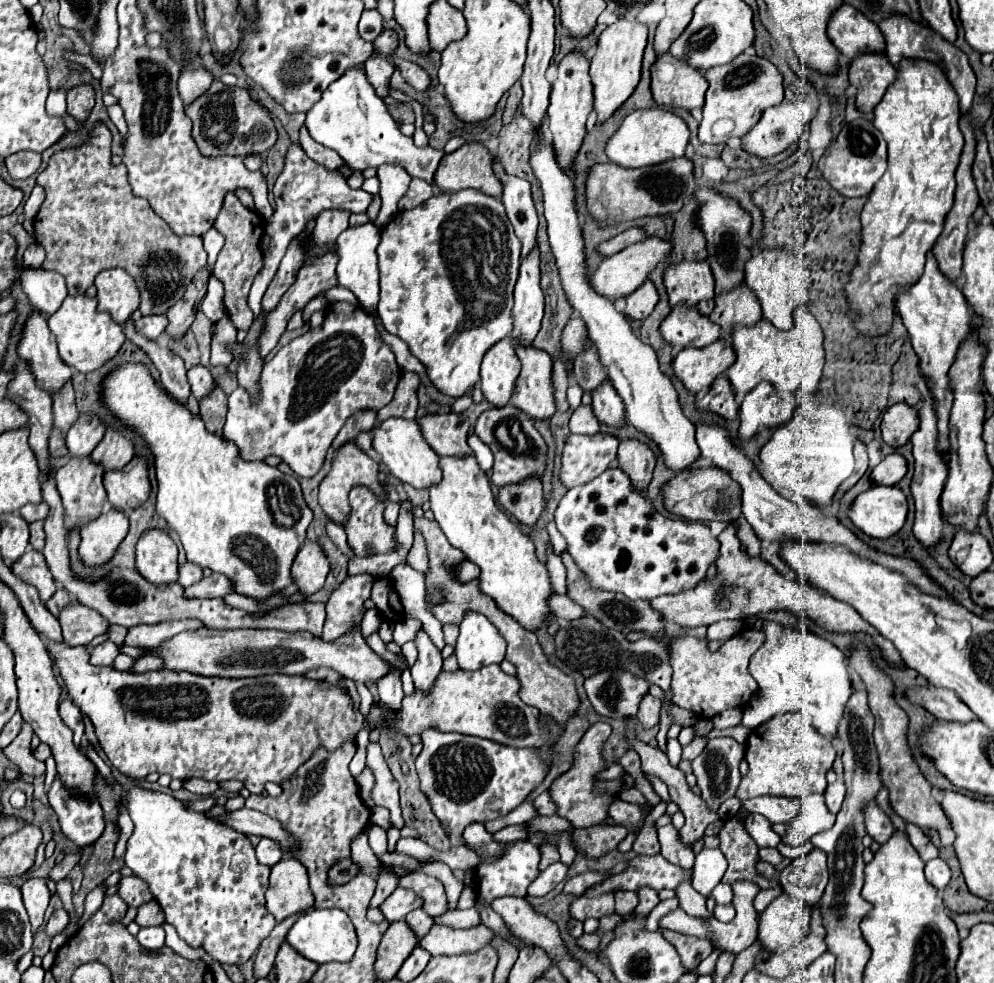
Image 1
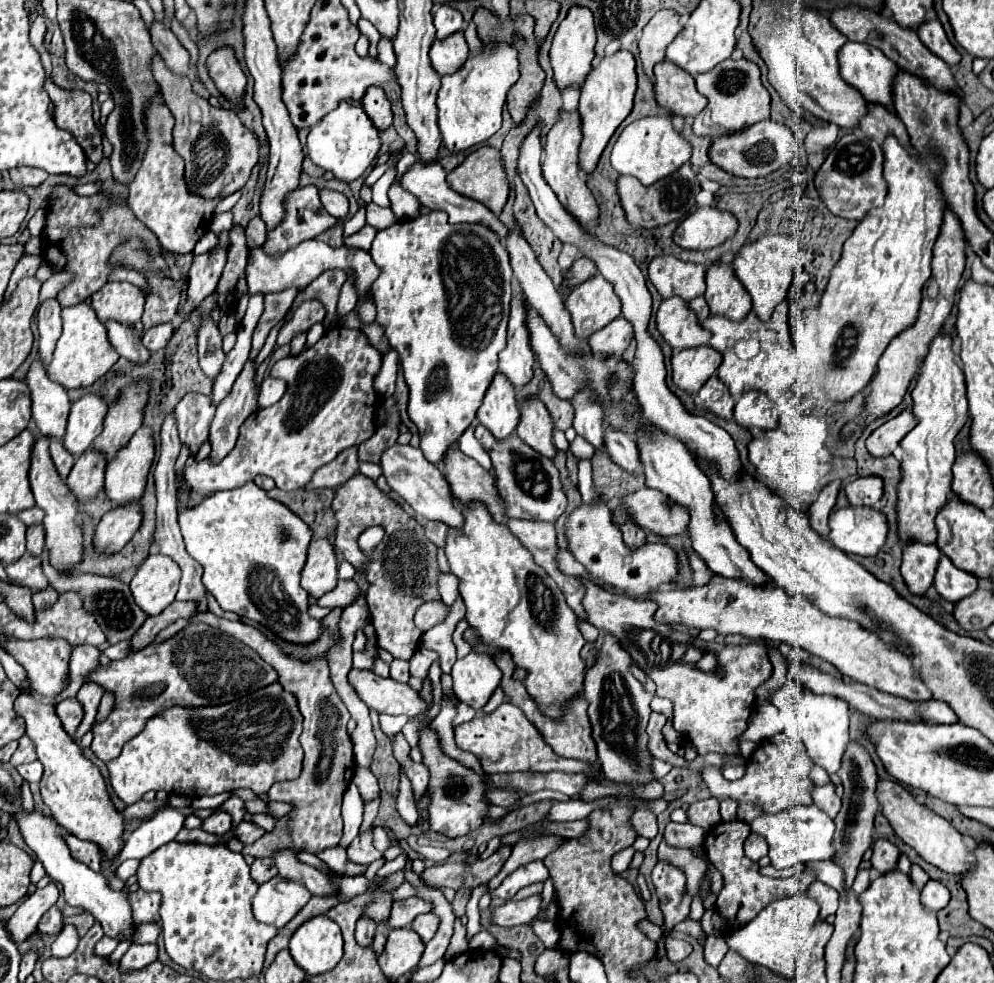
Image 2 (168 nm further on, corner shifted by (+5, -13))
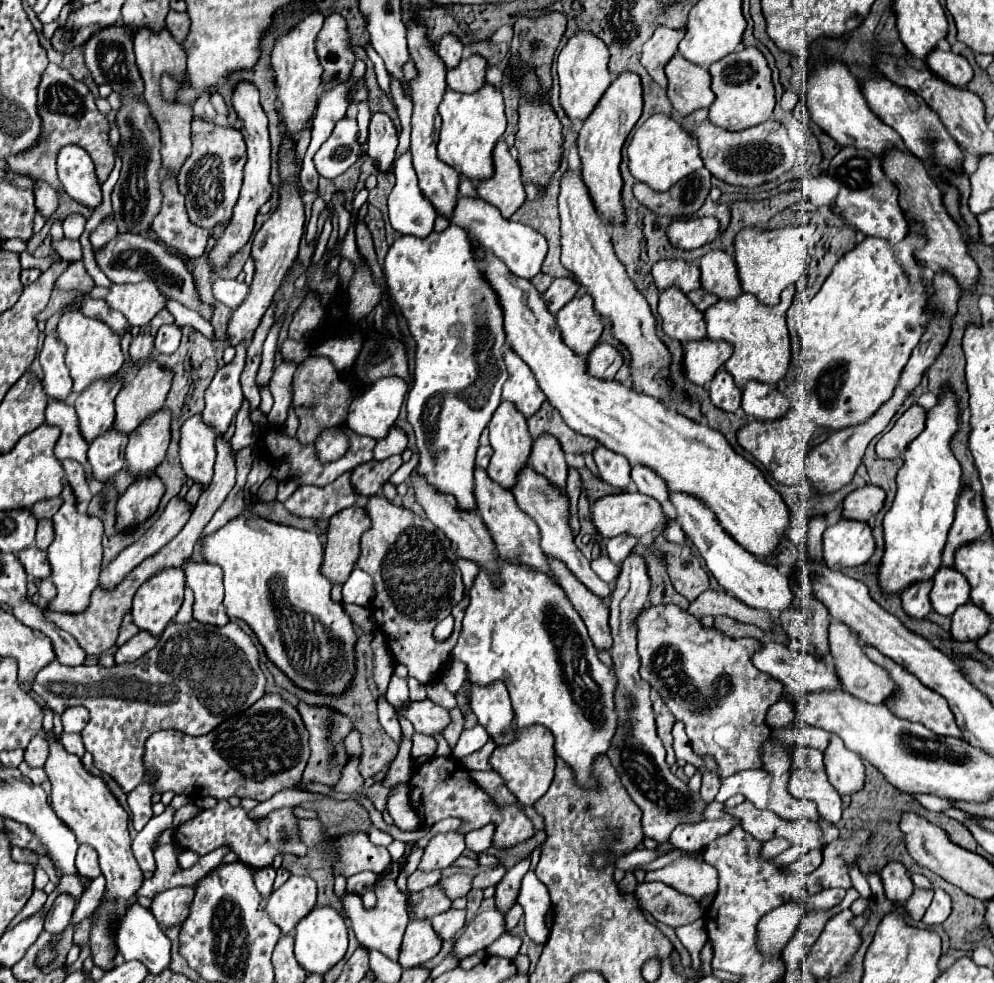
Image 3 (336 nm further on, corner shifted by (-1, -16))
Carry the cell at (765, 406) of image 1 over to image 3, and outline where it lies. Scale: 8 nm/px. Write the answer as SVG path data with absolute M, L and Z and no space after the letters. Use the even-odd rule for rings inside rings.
M751 380L743 388L741 408L749 418L777 420L789 410L789 400L777 388Z

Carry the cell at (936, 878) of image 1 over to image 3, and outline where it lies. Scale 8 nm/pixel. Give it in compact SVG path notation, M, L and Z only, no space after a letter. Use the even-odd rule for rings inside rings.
M935 890L933 902L927 908L927 912L925 912L921 922L925 926L937 926L937 924L941 924L949 916L949 912L951 912L951 898L943 890Z

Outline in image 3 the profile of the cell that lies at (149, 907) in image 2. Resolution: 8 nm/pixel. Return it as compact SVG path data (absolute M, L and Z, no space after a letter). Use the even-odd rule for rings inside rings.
M193 886L171 888L153 898L151 912L161 926L179 926L189 914L191 902L193 902Z

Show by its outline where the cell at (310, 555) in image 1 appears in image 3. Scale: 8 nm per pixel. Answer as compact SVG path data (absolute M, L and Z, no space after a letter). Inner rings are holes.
M361 504L337 512L329 520L325 560L321 572L335 584L343 584L361 554L361 536L371 528L371 520Z

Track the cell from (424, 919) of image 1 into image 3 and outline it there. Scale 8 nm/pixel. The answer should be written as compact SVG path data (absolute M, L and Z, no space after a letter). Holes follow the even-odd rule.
M451 908L451 910L447 910L447 912L443 912L443 914L435 916L435 918L431 918L431 922L433 922L435 932L443 940L451 940L463 928L463 924L465 924L465 910Z

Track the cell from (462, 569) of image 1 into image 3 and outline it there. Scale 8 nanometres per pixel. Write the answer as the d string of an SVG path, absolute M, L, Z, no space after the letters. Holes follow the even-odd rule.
M447 616L443 619L441 624L437 623L433 636L437 641L444 641L447 639L453 631L454 618L452 616Z

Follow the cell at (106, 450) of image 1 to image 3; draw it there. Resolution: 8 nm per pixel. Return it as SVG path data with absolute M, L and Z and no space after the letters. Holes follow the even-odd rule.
M157 362L141 366L137 376L125 384L115 400L117 418L113 428L129 434L141 424L145 416L157 412L157 408L163 408L171 380L173 372Z

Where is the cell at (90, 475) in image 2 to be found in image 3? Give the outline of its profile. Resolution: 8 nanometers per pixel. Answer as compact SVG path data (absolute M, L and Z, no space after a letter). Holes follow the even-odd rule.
M107 430L89 444L89 462L93 466L95 480L107 482L125 466L125 444L127 434L117 430Z

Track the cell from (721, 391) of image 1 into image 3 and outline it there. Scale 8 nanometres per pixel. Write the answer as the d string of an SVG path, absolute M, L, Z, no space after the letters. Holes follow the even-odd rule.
M719 368L713 376L709 394L711 402L725 412L737 412L741 408L741 390L737 388L737 384L733 384L733 376L729 376L725 368Z

